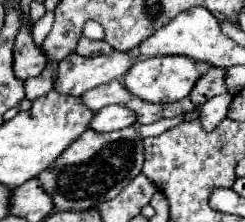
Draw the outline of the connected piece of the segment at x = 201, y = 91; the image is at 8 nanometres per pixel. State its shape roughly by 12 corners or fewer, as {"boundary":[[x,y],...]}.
{"boundary":[[210,68],[190,92],[200,106],[226,92],[224,70]]}

